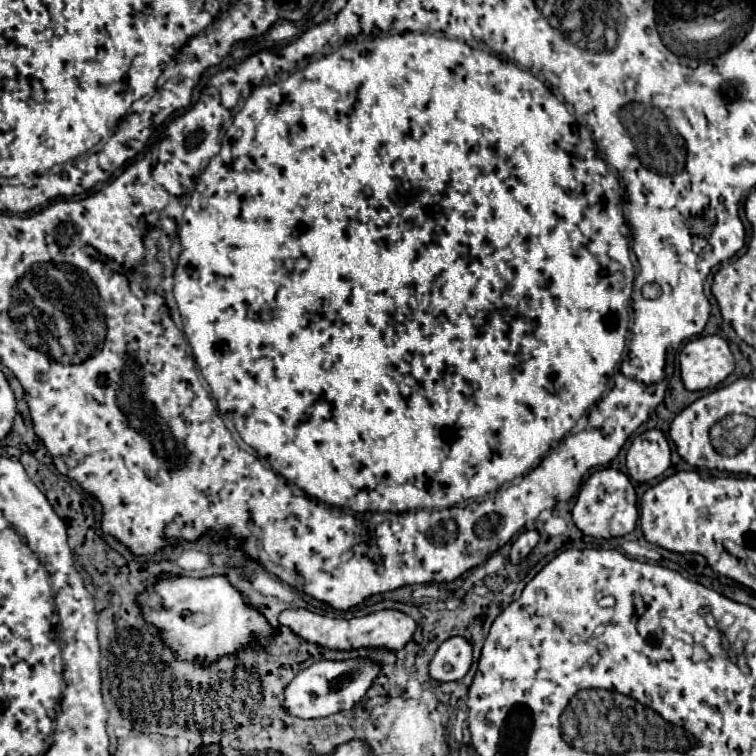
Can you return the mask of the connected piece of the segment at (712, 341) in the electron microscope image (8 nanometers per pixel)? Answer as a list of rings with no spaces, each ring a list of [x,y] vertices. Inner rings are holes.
[[[709,335],[689,341],[679,353],[679,365],[685,389],[701,391],[723,383],[733,371],[735,359],[723,337]]]

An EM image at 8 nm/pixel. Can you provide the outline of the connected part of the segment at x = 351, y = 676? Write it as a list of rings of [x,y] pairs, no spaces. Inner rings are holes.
[[[367,659],[313,663],[309,669],[297,673],[297,677],[285,687],[283,709],[287,713],[293,713],[293,717],[301,717],[301,719],[317,719],[339,713],[343,709],[351,709],[367,693],[377,673],[379,673],[379,665]]]

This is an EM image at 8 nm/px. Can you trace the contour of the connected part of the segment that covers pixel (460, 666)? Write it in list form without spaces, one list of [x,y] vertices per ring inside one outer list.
[[[451,637],[433,655],[429,675],[435,681],[459,681],[471,667],[471,645],[463,637]]]

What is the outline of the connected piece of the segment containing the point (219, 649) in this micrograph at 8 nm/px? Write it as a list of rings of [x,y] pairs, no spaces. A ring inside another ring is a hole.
[[[163,575],[153,587],[151,609],[149,593],[139,595],[139,599],[145,607],[145,621],[159,627],[165,641],[181,659],[205,657],[207,661],[217,661],[223,655],[237,655],[237,651],[247,643],[255,643],[261,637],[277,633],[269,627],[261,613],[243,603],[241,593],[233,589],[225,577],[189,579]]]

